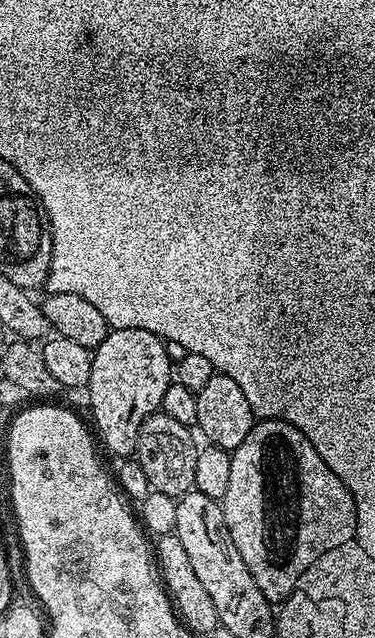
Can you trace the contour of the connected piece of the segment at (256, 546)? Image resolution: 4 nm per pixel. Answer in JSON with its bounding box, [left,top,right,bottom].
[222,418,356,603]

